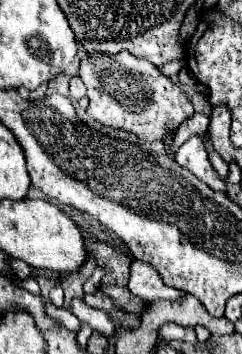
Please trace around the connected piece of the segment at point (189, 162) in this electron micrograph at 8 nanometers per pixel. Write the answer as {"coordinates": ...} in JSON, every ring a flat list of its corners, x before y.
{"coordinates":[[190,137,176,153,176,161,188,169,190,173,194,173,198,179,202,179,206,185,210,185,214,191,224,191,224,181,220,181,214,175,214,169,210,165,206,147,202,137]]}

